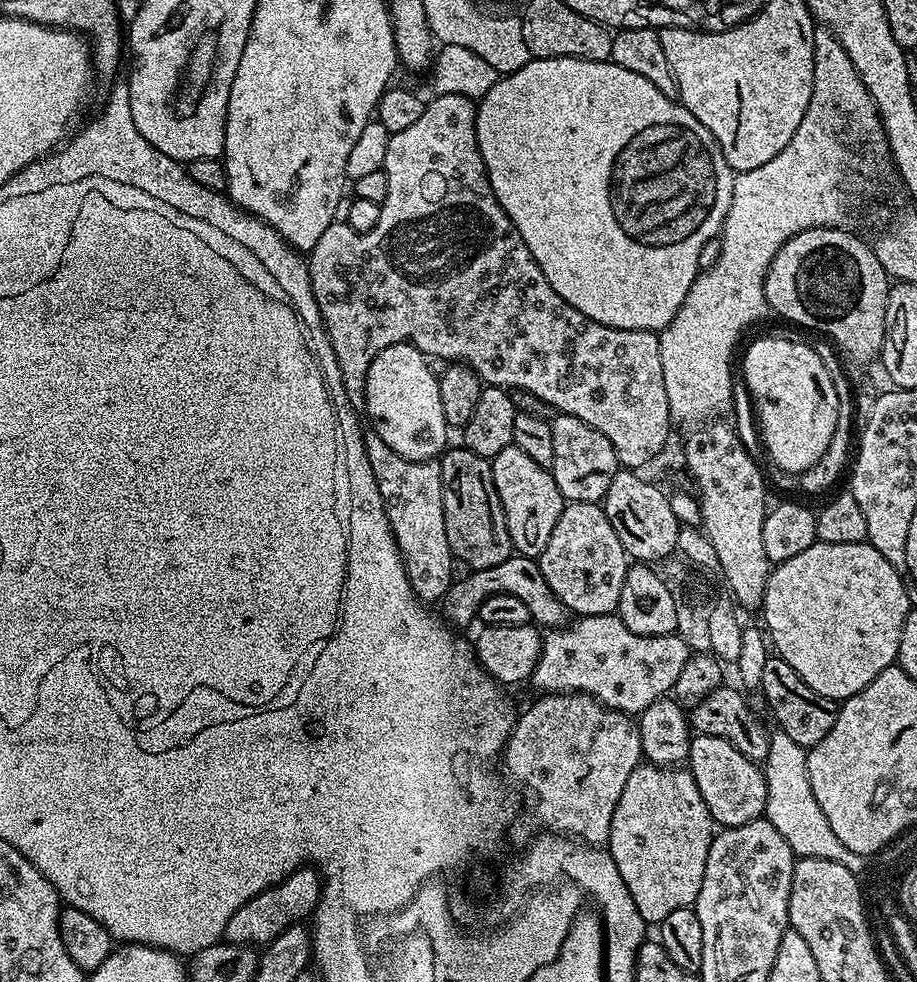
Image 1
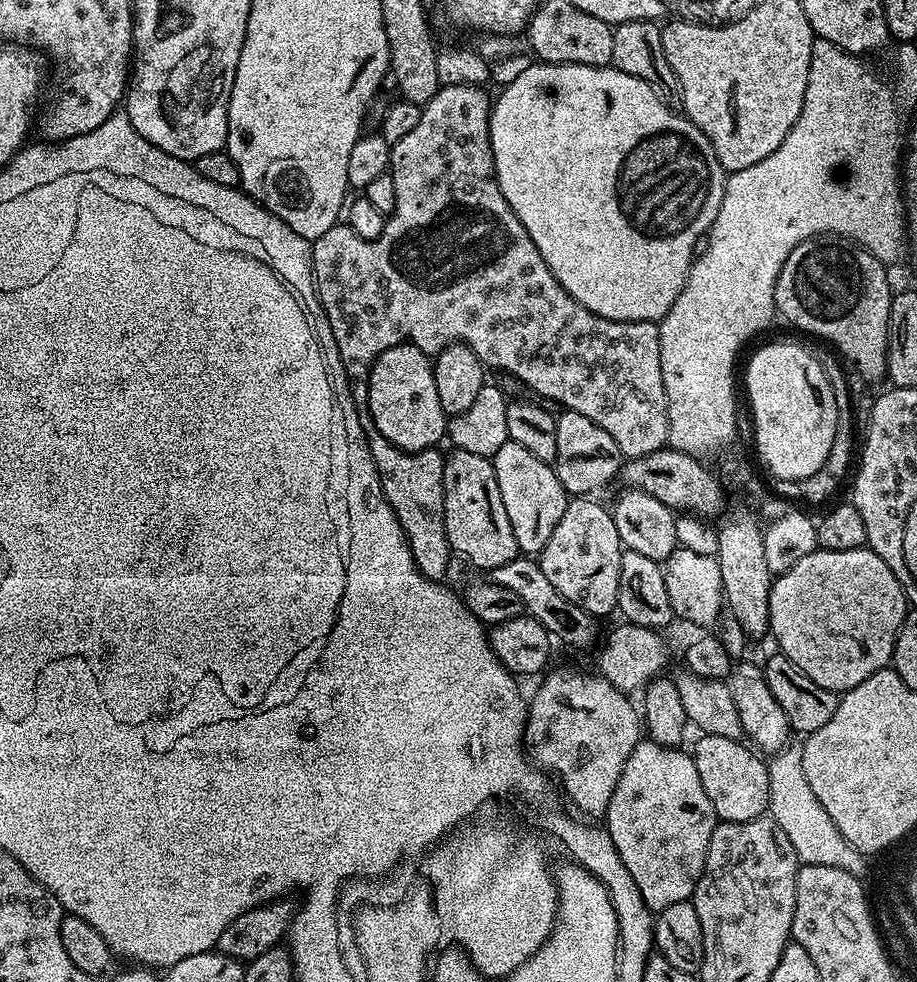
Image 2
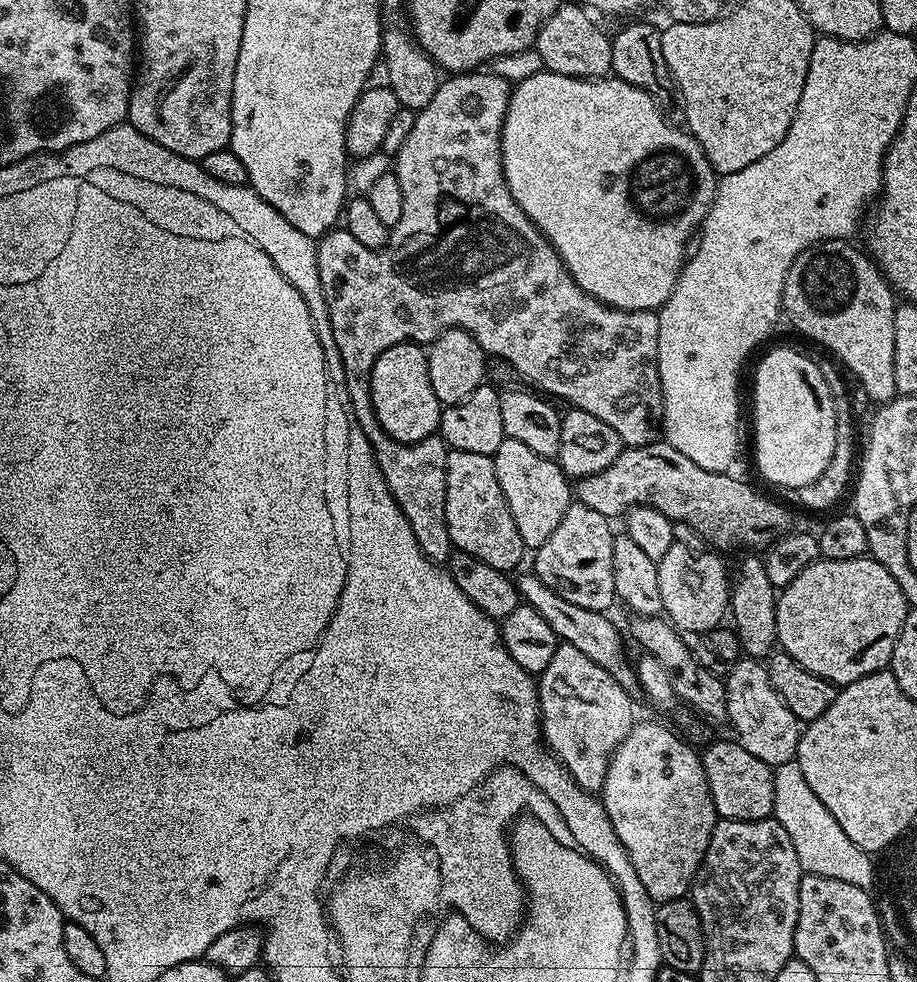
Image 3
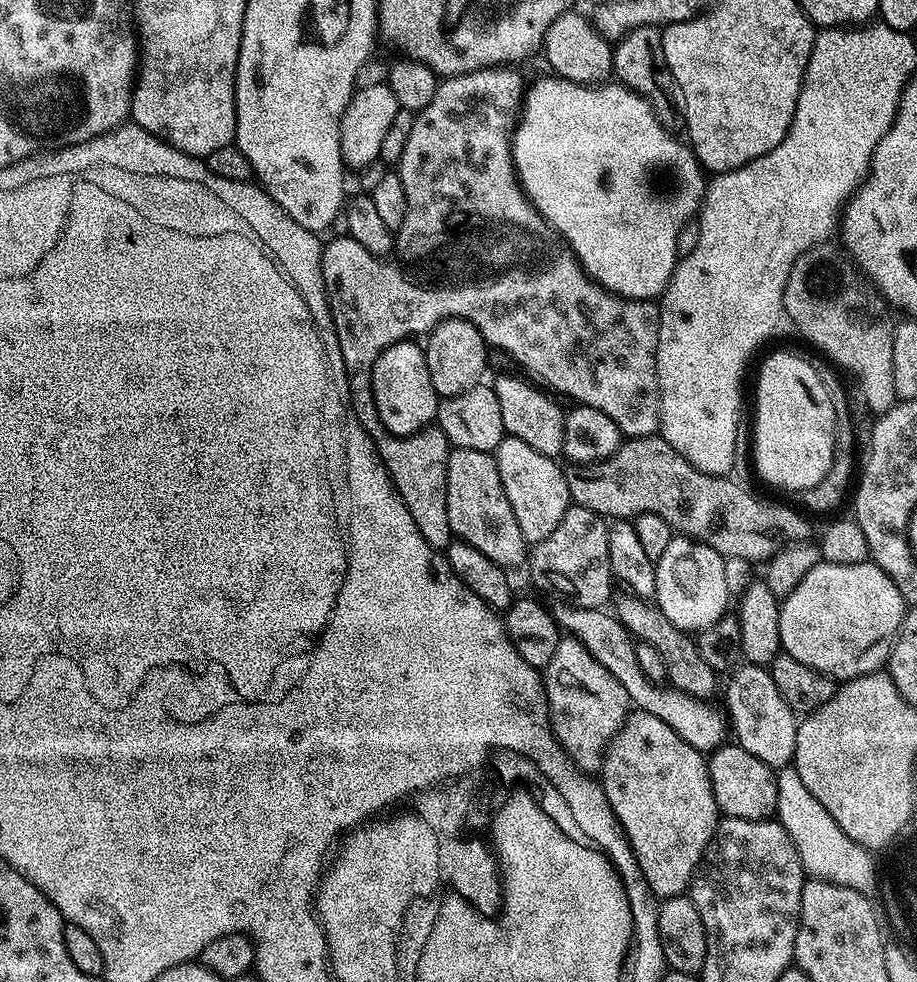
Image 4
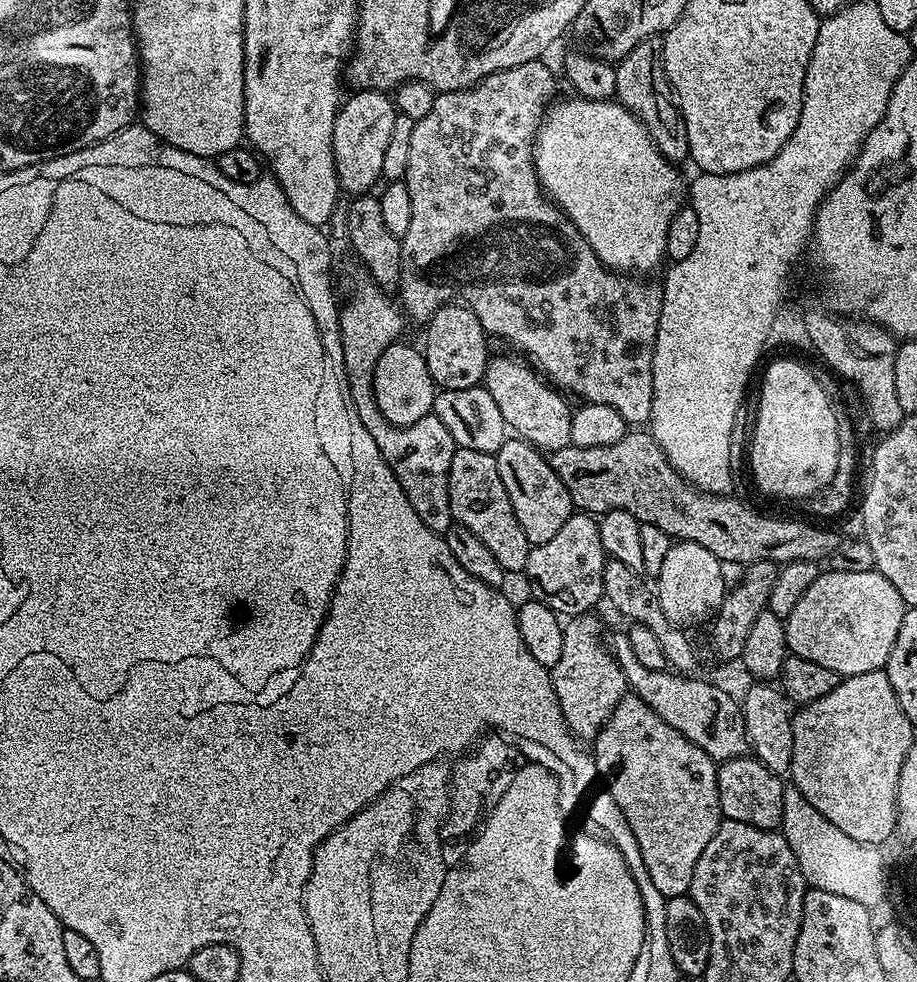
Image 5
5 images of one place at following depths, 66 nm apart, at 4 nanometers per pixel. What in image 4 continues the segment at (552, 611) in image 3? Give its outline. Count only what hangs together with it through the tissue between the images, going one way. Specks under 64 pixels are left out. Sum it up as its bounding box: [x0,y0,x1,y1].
[554,602,730,754]

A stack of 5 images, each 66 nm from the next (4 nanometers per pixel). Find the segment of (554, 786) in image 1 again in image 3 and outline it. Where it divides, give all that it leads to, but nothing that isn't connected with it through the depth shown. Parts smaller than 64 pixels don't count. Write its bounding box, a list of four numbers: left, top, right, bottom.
[538,642,633,793]

